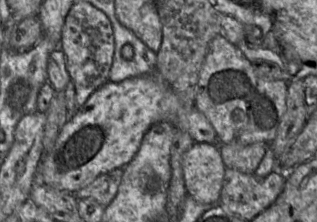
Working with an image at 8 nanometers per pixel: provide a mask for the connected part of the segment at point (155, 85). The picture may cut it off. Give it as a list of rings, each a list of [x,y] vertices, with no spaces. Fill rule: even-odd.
[[[154,72],[117,83],[107,82],[93,92],[85,104],[70,115],[54,147],[44,155],[42,149],[42,159],[35,182],[75,194],[99,175],[116,168],[124,168],[138,152],[145,133],[159,122],[168,122],[176,129],[186,131],[197,143],[219,143],[218,136],[207,117],[195,106],[183,104],[172,88]]]

